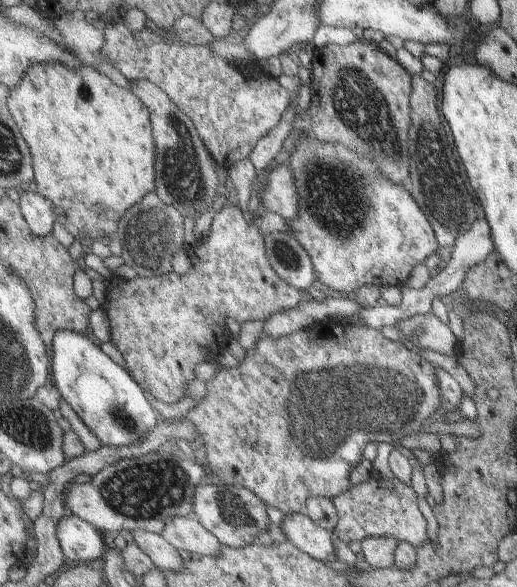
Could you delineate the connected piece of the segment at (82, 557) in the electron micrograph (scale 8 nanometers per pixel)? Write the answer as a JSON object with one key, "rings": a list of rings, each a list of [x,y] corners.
{"rings":[[[62,516],[57,533],[68,564],[78,565],[104,557],[107,546],[103,532],[79,516]]]}

